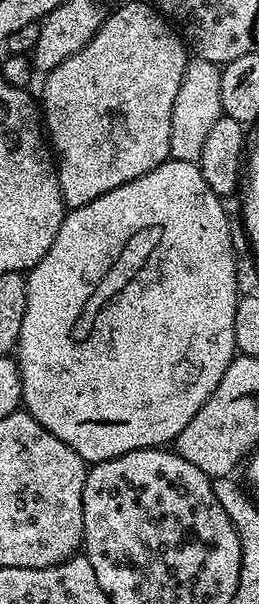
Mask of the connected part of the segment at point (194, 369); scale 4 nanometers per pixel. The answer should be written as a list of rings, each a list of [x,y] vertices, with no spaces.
[[[168,158],[149,174],[101,198],[93,198],[80,208],[72,208],[64,215],[61,230],[53,238],[53,246],[26,273],[27,293],[25,294],[25,318],[21,321],[21,338],[17,349],[17,359],[21,370],[21,388],[23,390],[22,407],[30,416],[37,418],[49,434],[57,434],[88,465],[100,464],[118,456],[124,456],[138,448],[157,448],[170,445],[189,426],[193,414],[205,406],[209,394],[217,390],[221,374],[230,366],[237,355],[235,346],[235,315],[239,305],[237,274],[235,273],[235,255],[233,238],[229,238],[229,222],[224,201],[213,190],[201,174],[198,163],[190,164]]]

